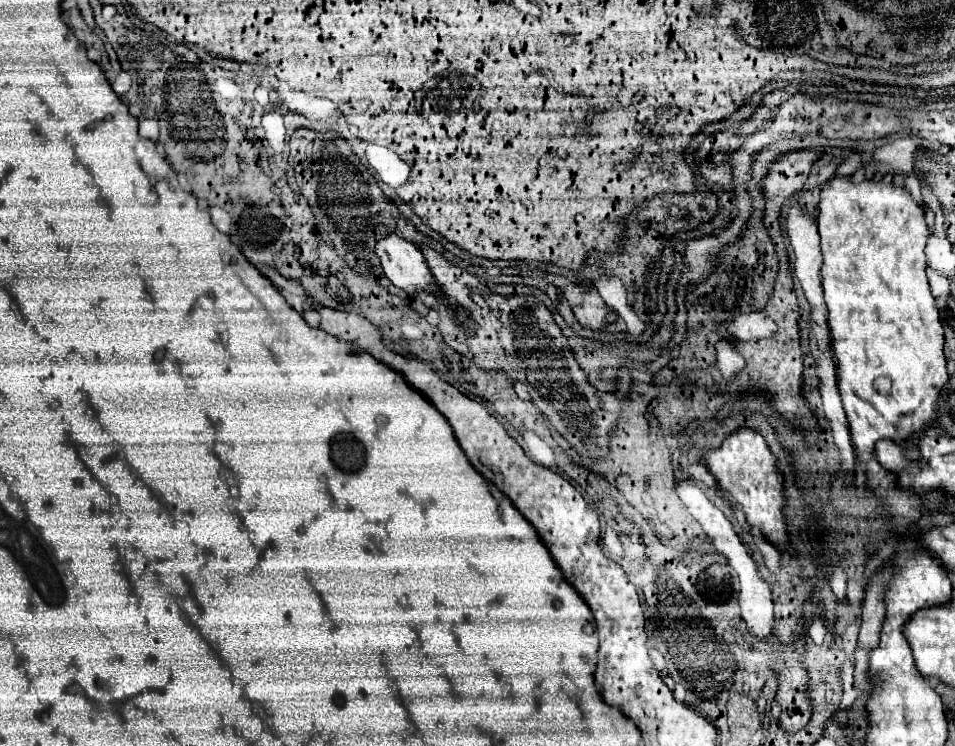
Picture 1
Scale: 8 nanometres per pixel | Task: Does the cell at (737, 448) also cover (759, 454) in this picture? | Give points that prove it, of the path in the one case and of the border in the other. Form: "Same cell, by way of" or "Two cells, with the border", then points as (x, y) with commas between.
Same cell, by way of (745, 453)

